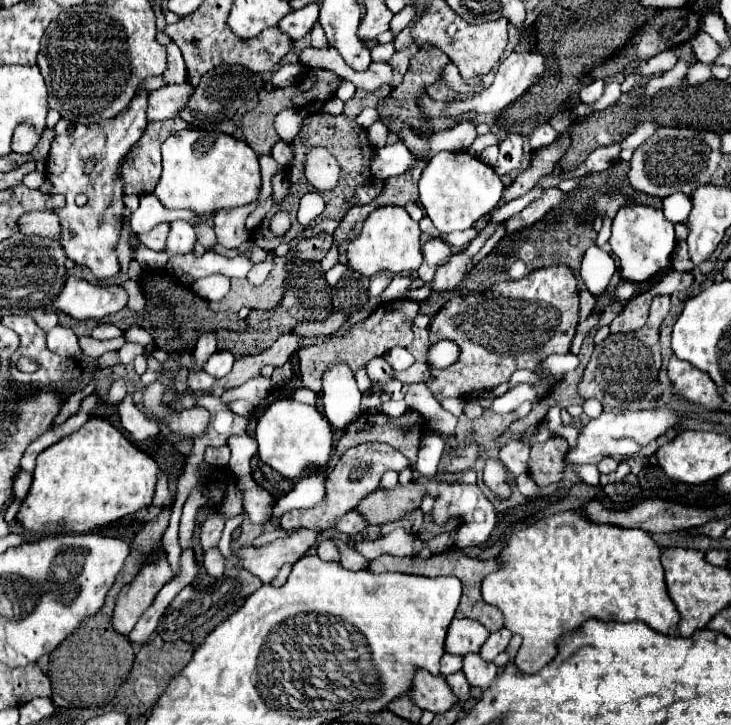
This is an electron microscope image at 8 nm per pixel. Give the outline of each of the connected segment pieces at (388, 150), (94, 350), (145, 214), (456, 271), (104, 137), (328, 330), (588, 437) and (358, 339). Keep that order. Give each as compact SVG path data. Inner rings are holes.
M402 141L376 149L371 160L371 174L375 179L386 180L388 176L398 176L415 164L415 158Z
M90 336L80 338L80 348L82 348L82 350L84 350L84 354L86 354L86 356L90 356L90 358L100 358L104 352L114 350L114 348L122 348L122 346L124 346L124 340L96 342L96 340L90 340Z
M148 194L148 196L140 196L140 206L136 212L132 212L130 224L132 224L134 234L140 236L144 232L150 232L160 222L172 223L175 220L186 220L191 224L199 222L211 225L215 214L212 213L205 218L200 218L190 210L169 210L162 206L156 196Z
M496 224L484 228L484 234L478 234L478 238L470 244L470 248L452 254L452 258L446 264L438 266L438 270L434 274L434 280L430 284L432 292L448 292L448 290L454 290L466 278L466 274L472 270L472 258L484 246L486 238L492 236L494 230L496 230Z
M140 92L134 96L132 104L120 112L120 116L112 120L104 120L98 124L72 124L70 120L60 120L54 128L56 136L50 146L50 154L46 160L46 176L52 182L52 192L66 196L66 206L58 210L62 230L72 230L74 240L64 240L66 256L72 258L76 264L82 264L92 270L94 278L106 280L114 278L120 272L118 258L114 254L116 240L122 230L124 220L124 204L122 204L122 184L118 176L120 160L126 156L126 152L140 140L144 128L146 128L146 100L148 92ZM92 156L96 158L96 172L86 174L84 172L84 160ZM76 192L84 192L88 196L86 206L76 206L74 198Z
M333 310L328 314L326 320L320 320L320 322L302 322L302 324L298 324L294 328L294 332L300 334L300 336L327 336L335 333L346 320L347 316L344 313Z
M656 408L656 410L642 410L642 412L610 412L604 410L598 418L592 418L578 434L578 442L574 448L566 452L566 466L574 464L598 464L602 458L628 458L636 456L648 442L662 436L670 426L678 422L676 412L668 408Z
M394 300L394 302L386 302L382 306L378 306L376 312L372 312L364 322L358 322L354 326L350 326L346 332L342 334L334 334L330 338L324 338L318 344L310 344L300 348L298 358L302 358L300 370L302 370L302 384L314 392L318 392L318 384L322 378L322 372L338 362L344 362L352 368L352 372L358 372L360 368L366 368L368 362L372 358L384 356L386 352L390 352L396 346L406 348L414 334L412 334L412 322L418 316L420 304L412 302L412 300Z

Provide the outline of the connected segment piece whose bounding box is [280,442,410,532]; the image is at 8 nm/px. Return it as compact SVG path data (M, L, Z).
M360 444L354 448L348 448L344 452L344 456L338 460L336 468L332 470L332 474L328 474L328 496L324 500L324 504L314 506L314 508L300 508L300 510L290 510L280 518L280 526L282 528L298 528L298 526L306 526L306 528L316 528L316 530L330 530L332 524L336 524L348 510L356 508L356 504L362 500L362 496L366 496L368 492L376 490L384 472L394 470L400 472L404 468L410 466L410 460L396 448L392 448L390 444Z

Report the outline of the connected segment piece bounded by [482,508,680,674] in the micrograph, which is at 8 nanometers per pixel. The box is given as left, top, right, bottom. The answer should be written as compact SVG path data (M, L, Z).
M574 508L542 518L512 534L496 556L500 568L482 580L482 598L486 604L496 606L504 614L504 626L512 634L522 636L516 666L534 674L556 656L556 640L562 634L576 630L588 618L616 622L640 620L656 632L670 634L678 624L680 614L666 592L660 554L662 550L648 532L614 524L596 524L584 514L584 508Z

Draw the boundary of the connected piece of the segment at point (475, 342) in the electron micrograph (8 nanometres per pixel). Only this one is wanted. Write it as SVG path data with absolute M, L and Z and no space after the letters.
M550 266L550 268L538 268L516 282L504 282L492 286L484 294L468 294L468 296L456 296L448 300L436 314L432 326L430 326L430 342L448 338L456 340L462 348L460 360L448 368L448 372L432 372L426 380L428 388L432 390L434 398L438 402L446 398L458 398L464 396L470 390L488 390L502 382L508 382L512 372L518 368L536 370L540 360L548 354L566 354L570 350L570 344L576 334L576 326L579 322L579 297L576 290L576 278L570 266Z

